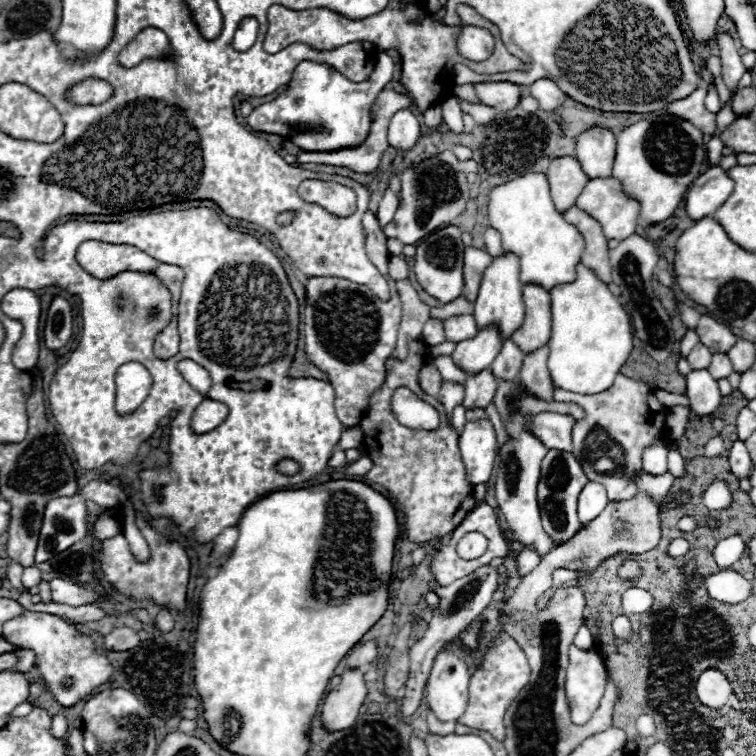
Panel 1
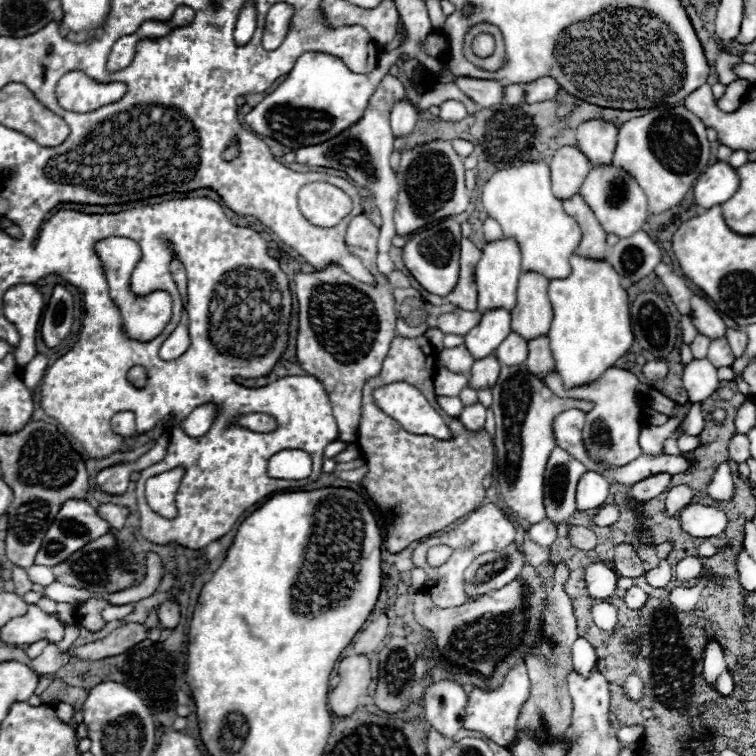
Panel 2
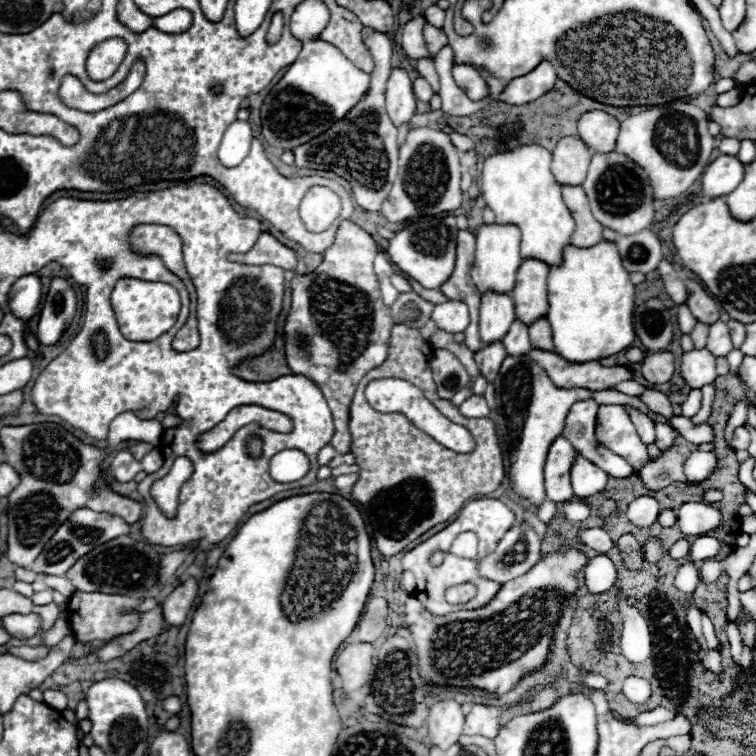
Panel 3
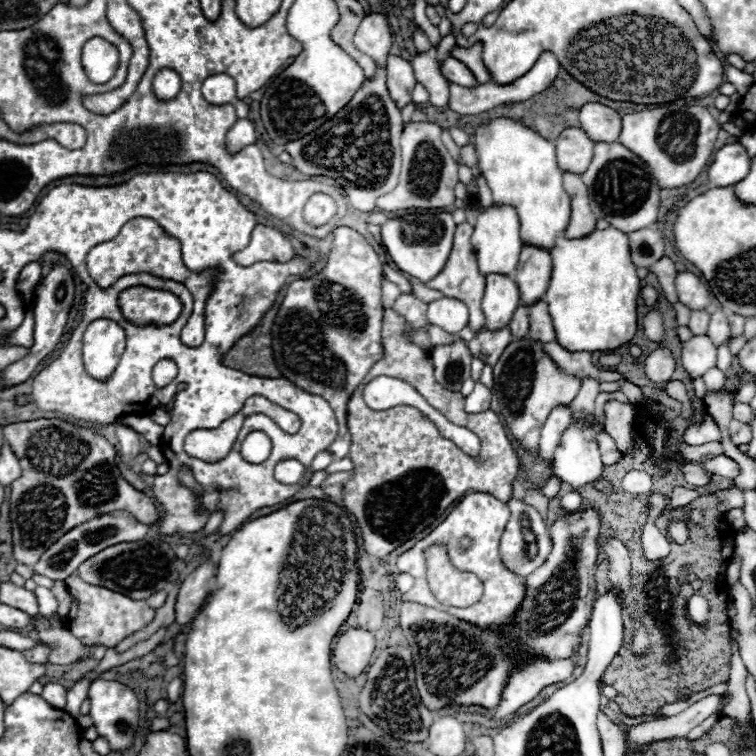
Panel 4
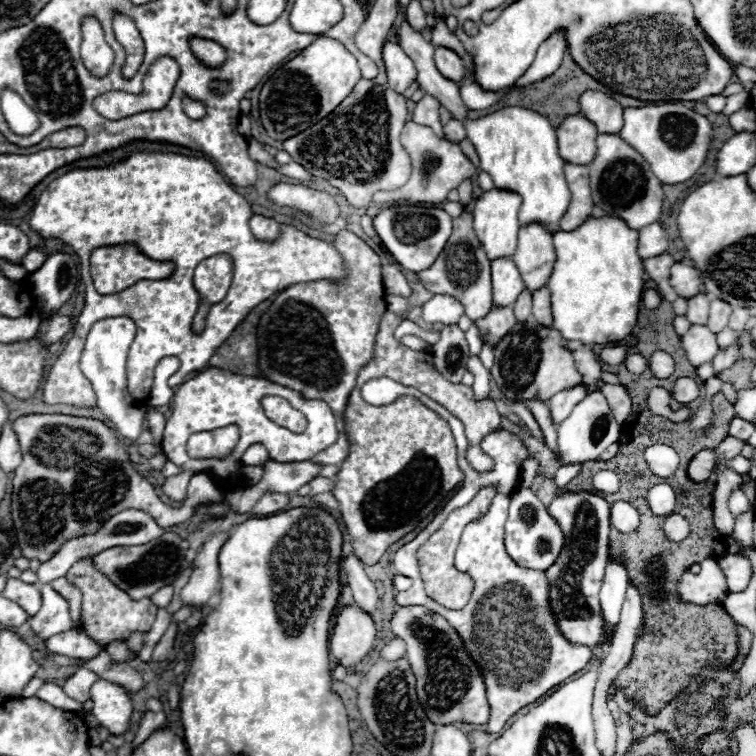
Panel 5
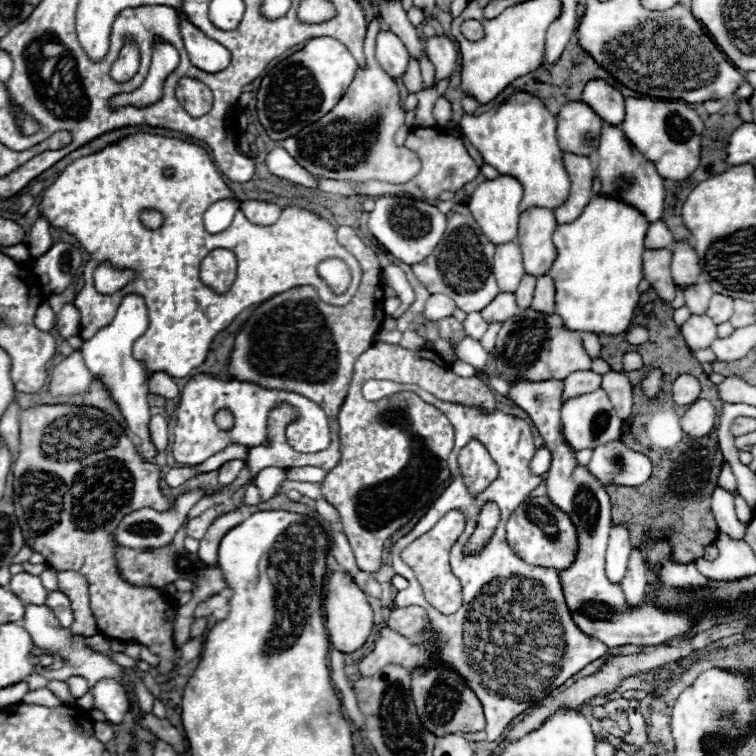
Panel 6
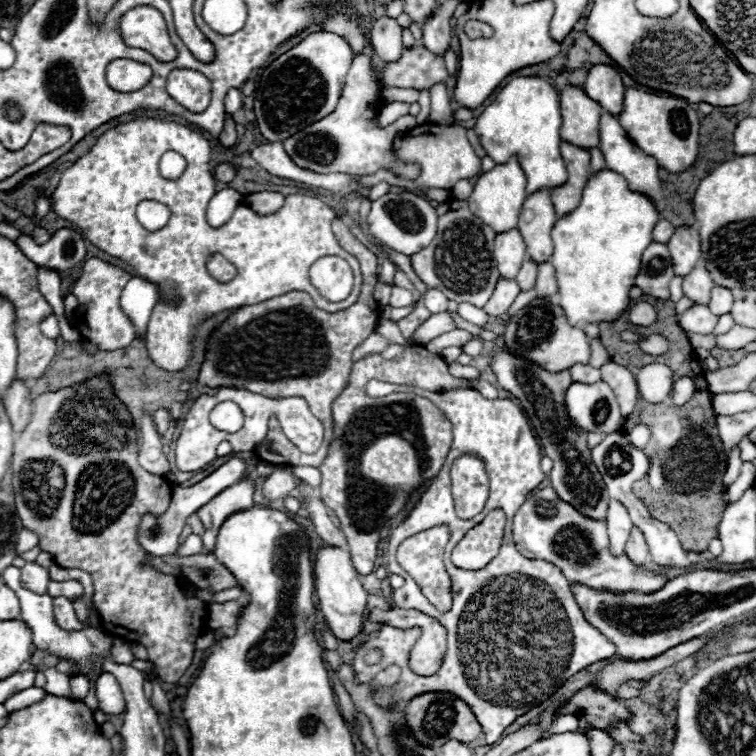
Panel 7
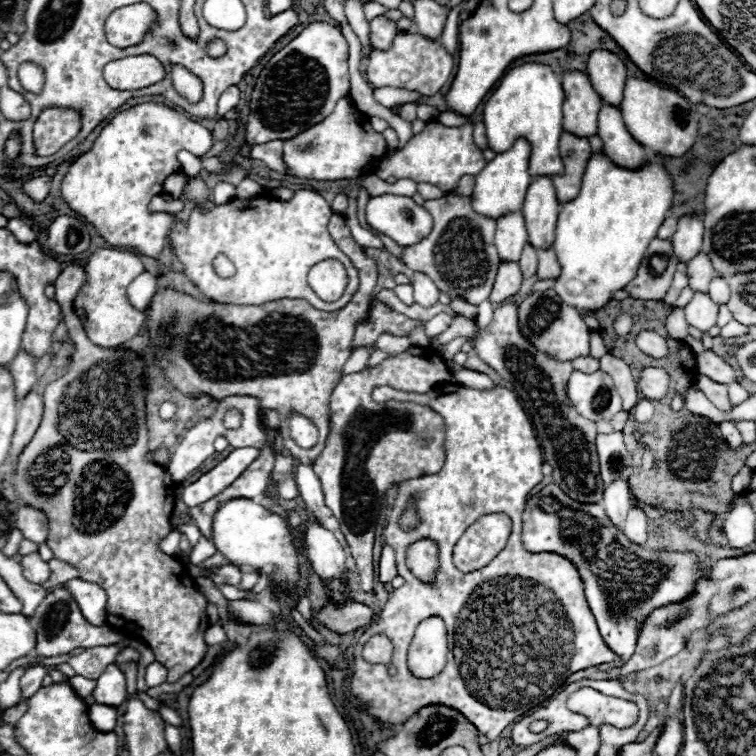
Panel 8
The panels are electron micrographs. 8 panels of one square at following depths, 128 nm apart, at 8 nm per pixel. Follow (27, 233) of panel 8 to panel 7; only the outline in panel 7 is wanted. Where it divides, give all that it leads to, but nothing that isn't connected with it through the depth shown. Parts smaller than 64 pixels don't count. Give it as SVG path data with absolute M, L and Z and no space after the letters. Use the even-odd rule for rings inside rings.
M68 228L58 230L44 246L37 245L31 236L21 234L17 246L36 266L52 268L58 272L72 270L78 262L84 260L86 254L82 234Z

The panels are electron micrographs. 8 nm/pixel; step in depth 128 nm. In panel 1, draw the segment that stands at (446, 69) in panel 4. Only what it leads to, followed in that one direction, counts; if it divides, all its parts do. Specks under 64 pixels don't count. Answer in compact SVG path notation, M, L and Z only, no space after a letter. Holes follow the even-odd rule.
M478 82L474 86L478 90L478 98L482 98L482 104L502 112L514 110L520 104L524 92L524 86L512 82Z

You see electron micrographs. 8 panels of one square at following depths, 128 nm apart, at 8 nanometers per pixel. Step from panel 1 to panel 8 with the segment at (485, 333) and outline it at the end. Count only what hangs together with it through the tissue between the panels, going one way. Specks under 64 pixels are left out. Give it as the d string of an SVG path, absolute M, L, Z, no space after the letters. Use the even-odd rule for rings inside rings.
M506 214L504 218L500 218L496 222L496 250L498 250L498 258L502 262L518 262L520 254L522 254L522 228L524 226L524 218L522 214Z

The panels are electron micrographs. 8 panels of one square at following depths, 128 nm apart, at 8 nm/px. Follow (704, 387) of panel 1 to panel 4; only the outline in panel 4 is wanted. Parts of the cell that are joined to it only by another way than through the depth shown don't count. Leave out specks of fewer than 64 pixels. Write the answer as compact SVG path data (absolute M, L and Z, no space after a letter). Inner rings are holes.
M692 336L682 348L682 366L688 376L700 378L716 366L716 348L708 336Z

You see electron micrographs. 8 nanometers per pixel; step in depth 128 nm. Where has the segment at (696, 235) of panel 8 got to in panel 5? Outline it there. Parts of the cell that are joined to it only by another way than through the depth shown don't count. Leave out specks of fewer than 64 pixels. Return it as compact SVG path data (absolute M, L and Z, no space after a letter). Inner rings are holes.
M676 262L672 266L672 272L670 272L670 284L674 286L674 290L682 296L682 298L694 298L696 294L700 294L702 290L702 274L690 266L690 264L684 264L684 262Z

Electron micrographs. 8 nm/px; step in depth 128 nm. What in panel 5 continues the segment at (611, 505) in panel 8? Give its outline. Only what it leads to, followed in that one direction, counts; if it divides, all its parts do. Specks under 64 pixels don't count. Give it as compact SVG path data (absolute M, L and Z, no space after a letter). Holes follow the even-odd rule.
M610 560L606 566L602 590L600 590L600 606L602 606L602 618L606 628L618 626L626 588L628 588L626 568L620 562Z

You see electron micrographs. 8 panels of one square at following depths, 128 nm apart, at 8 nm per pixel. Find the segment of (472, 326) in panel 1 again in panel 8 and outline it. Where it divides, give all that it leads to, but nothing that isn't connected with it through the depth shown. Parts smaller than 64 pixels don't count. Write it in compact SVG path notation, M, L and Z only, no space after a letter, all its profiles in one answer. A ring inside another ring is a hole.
M414 272L412 274L412 288L414 288L414 300L424 306L424 308L430 308L434 304L438 304L438 296L440 296L440 290L434 286L434 282L430 282L430 278L426 278L424 274L420 272Z

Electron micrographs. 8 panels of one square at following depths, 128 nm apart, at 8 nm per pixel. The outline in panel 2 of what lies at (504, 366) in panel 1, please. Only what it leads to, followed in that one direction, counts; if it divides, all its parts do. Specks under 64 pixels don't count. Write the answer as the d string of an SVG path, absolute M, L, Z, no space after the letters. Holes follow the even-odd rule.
M510 334L496 350L500 366L518 366L526 360L526 356L528 356L528 344L524 338L518 338L518 334Z

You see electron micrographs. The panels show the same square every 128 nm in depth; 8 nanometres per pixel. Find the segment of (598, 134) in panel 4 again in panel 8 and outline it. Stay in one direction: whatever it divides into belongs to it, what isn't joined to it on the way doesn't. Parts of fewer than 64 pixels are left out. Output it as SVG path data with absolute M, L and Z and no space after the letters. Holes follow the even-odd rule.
M598 50L590 54L586 72L590 76L594 90L598 92L598 96L602 96L604 104L620 106L624 94L624 82L626 82L624 62L608 50Z

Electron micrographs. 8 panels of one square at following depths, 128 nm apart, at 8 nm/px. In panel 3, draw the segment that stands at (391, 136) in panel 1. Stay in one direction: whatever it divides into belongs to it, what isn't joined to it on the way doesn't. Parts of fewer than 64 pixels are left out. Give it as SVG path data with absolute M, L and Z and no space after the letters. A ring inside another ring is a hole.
M394 68L386 90L386 108L394 126L406 124L416 114L416 98L412 92L412 80L406 70Z

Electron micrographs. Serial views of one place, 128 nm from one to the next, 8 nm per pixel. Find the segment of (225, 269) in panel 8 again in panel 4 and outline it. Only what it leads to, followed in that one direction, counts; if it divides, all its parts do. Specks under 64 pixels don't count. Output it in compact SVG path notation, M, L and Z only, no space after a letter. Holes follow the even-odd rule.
M136 218L130 220L122 226L120 234L106 242L106 244L98 244L88 252L88 272L94 278L94 282L100 288L108 288L110 284L114 284L118 280L118 276L126 276L126 274L136 274L136 272L150 272L154 276L162 276L164 279L170 279L184 283L186 288L194 297L194 307L190 320L186 322L184 330L180 332L180 340L186 346L200 346L204 341L204 307L211 289L216 282L217 269L210 268L202 271L202 274L194 274L182 264L181 244L175 238L170 238L160 226L158 222L150 220L150 218Z

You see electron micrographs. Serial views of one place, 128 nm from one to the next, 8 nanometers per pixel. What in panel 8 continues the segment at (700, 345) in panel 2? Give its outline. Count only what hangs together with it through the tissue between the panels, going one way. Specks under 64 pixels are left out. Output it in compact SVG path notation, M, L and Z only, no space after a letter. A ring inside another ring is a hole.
M700 252L696 258L690 260L686 276L688 276L688 286L694 292L704 292L706 294L708 284L710 284L712 276L714 276L714 266L710 266L710 258L706 258L706 254Z

